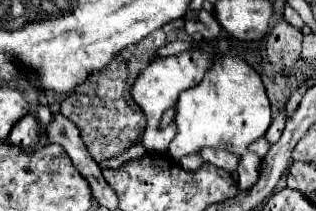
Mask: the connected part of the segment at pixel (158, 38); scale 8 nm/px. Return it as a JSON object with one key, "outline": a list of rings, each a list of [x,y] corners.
{"outline":[[[161,29],[153,31],[149,37],[145,37],[145,41],[129,45],[129,49],[117,53],[117,57],[113,57],[113,61],[107,63],[105,69],[89,73],[89,77],[63,99],[61,113],[77,125],[83,143],[87,145],[89,153],[95,157],[97,163],[121,155],[125,149],[129,149],[141,139],[147,119],[143,109],[131,97],[131,87],[141,75],[141,71],[153,61],[157,51],[165,45],[165,33]]]}

